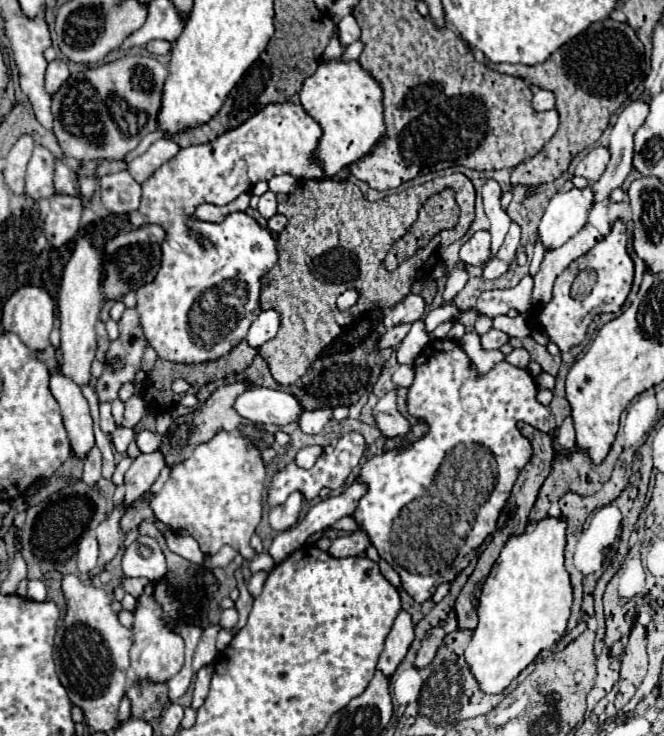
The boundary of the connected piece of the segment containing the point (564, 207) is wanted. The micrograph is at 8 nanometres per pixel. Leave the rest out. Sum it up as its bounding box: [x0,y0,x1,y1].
[538,189,592,251]

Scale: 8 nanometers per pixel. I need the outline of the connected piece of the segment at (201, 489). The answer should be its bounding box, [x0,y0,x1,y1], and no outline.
[134,431,276,573]

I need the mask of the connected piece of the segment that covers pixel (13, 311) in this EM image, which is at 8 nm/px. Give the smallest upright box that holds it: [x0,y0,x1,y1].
[2,285,54,351]

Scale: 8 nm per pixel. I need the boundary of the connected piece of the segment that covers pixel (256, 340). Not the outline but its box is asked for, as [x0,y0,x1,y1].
[246,309,280,349]

